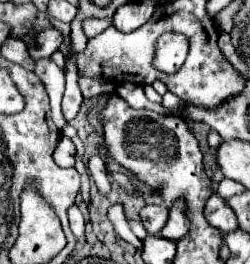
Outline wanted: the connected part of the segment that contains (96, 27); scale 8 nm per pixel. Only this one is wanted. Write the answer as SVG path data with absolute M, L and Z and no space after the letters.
M88 18L87 20L83 21L82 26L87 37L93 38L109 28L109 26L111 26L111 22L113 22L112 18Z

